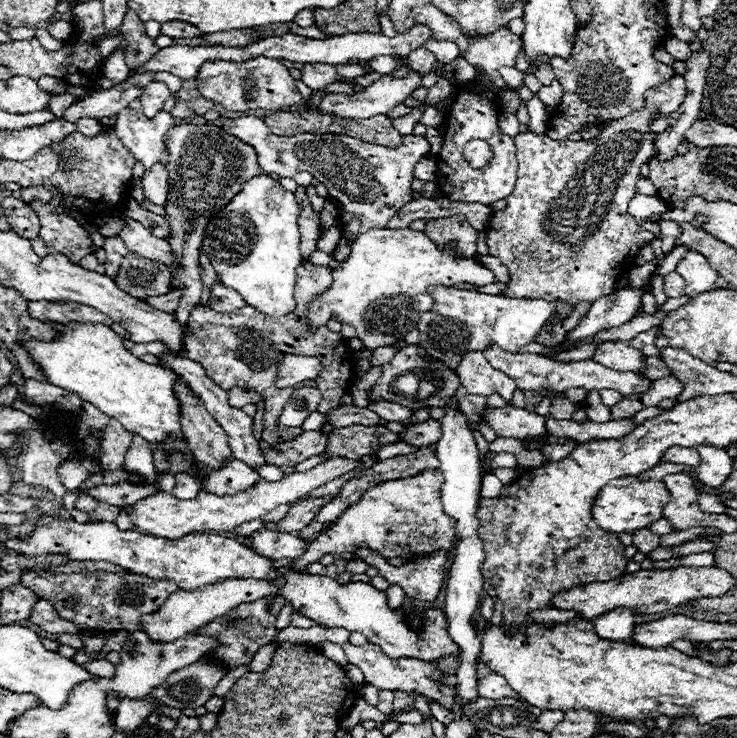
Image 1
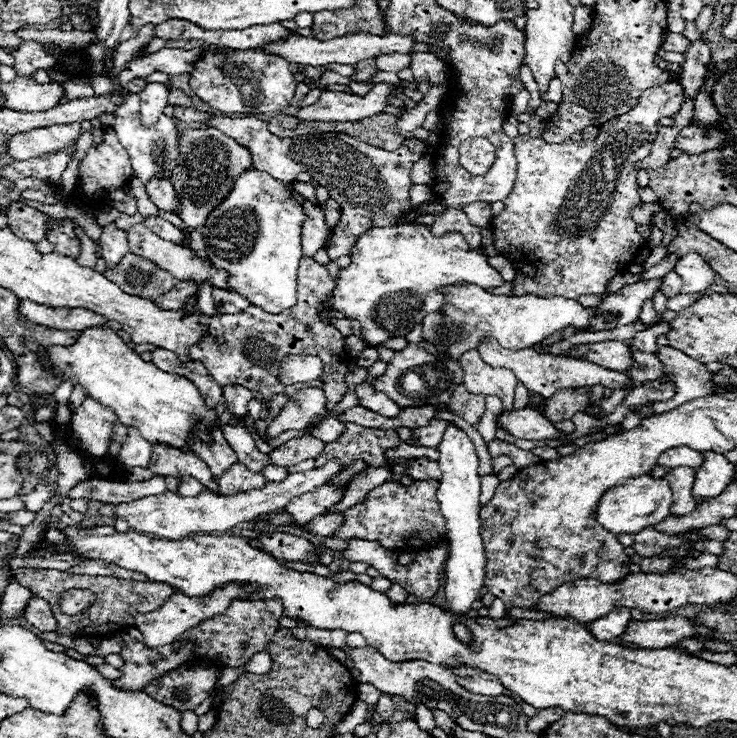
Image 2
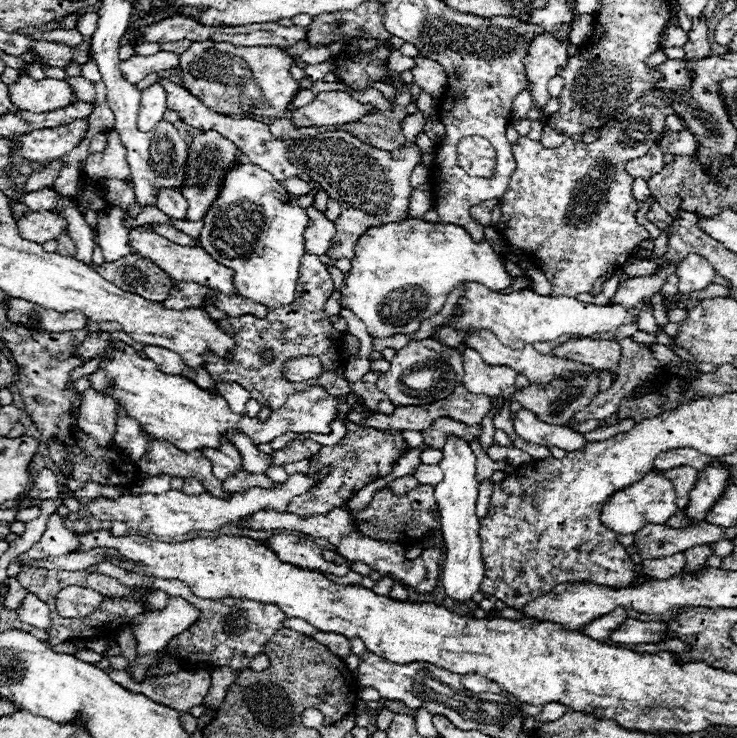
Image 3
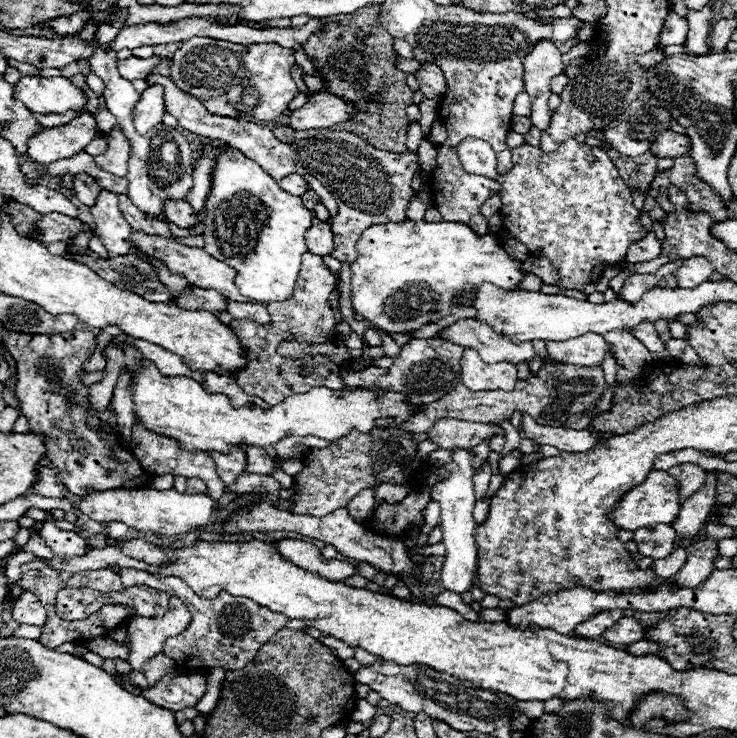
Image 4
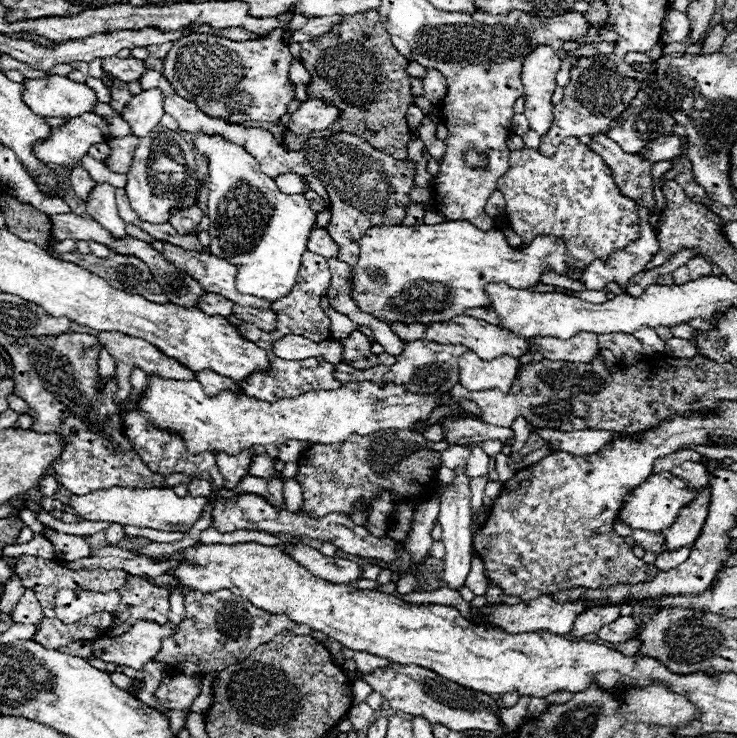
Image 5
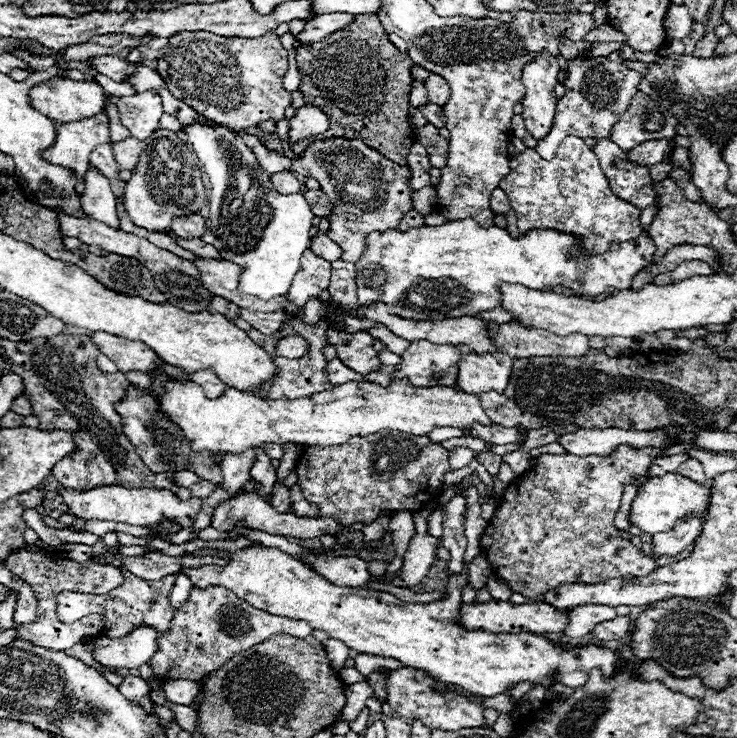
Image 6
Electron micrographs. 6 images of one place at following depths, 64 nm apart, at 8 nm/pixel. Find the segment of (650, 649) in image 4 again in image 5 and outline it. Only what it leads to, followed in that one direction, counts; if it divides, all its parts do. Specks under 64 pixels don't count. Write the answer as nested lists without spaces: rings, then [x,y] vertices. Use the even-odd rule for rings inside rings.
[[[633,639],[624,643],[613,644],[613,648],[615,650],[618,650],[625,656],[633,656],[638,653],[638,650],[640,649],[641,645],[642,643],[639,640]]]

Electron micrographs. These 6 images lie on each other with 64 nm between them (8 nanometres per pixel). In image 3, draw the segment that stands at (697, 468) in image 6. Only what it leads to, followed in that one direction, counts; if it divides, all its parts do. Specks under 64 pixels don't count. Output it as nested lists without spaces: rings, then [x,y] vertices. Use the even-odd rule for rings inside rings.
[[[678,466],[674,470],[666,470],[664,472],[672,484],[674,484],[674,490],[676,490],[676,502],[678,502],[678,508],[684,510],[686,504],[688,504],[688,496],[690,496],[690,490],[696,486],[698,482],[698,470],[694,470],[692,466]]]

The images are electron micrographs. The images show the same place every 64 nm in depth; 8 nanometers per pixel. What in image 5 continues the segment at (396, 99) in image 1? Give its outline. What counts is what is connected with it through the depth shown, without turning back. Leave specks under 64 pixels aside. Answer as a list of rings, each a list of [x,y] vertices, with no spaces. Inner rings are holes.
[[[306,100],[292,114],[290,132],[296,136],[308,132],[322,132],[328,130],[336,118],[338,118],[338,110],[334,106],[328,106],[322,100]]]

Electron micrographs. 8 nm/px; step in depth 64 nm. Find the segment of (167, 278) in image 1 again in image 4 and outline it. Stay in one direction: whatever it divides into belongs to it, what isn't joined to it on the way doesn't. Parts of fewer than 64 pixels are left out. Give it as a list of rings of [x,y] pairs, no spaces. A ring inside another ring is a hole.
[[[70,254],[68,258],[90,266],[90,270],[94,270],[100,278],[112,282],[120,290],[134,292],[150,302],[168,302],[170,300],[170,292],[162,282],[158,282],[154,266],[136,254],[126,254],[126,256],[118,256],[118,258],[108,258],[108,260],[92,258],[86,254],[84,256]]]

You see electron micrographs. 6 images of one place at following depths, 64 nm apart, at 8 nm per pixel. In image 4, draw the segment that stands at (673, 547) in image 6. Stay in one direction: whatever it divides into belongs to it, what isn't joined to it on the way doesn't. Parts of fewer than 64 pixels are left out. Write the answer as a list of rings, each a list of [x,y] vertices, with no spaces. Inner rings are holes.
[[[708,472],[704,486],[682,504],[682,514],[678,514],[678,518],[672,524],[676,536],[680,540],[694,538],[702,530],[704,522],[708,522],[714,502],[716,502],[716,476]]]

